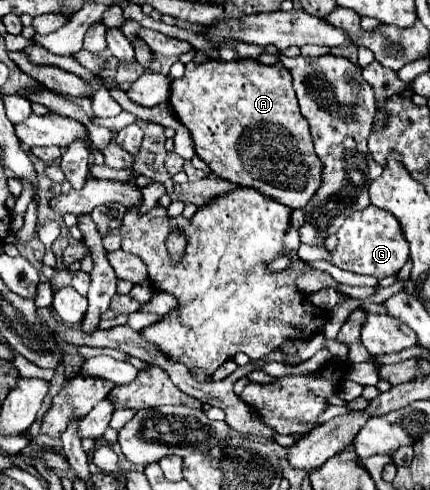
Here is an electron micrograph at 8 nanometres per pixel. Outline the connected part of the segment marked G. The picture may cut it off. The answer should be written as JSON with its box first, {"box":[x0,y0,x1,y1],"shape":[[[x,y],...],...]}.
{"box":[298,207,410,279],"shape":[[[366,207],[362,211],[356,211],[346,219],[346,223],[338,229],[338,245],[334,251],[328,251],[326,247],[312,247],[302,243],[298,249],[298,257],[306,261],[328,261],[340,269],[354,271],[360,275],[374,275],[378,279],[384,279],[388,275],[396,275],[406,261],[410,261],[410,245],[404,237],[402,225],[398,219],[380,207]]]}

